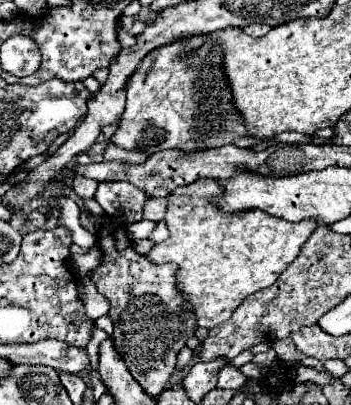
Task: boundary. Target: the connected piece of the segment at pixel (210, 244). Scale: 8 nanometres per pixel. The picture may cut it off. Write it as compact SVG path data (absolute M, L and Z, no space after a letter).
M197 179L197 183L175 189L165 215L169 239L147 253L151 263L177 263L177 291L193 305L197 327L207 329L225 323L247 295L273 285L317 227L311 219L289 223L263 215L263 211L225 215L211 207L211 199L217 195L221 195L221 187L215 179Z

